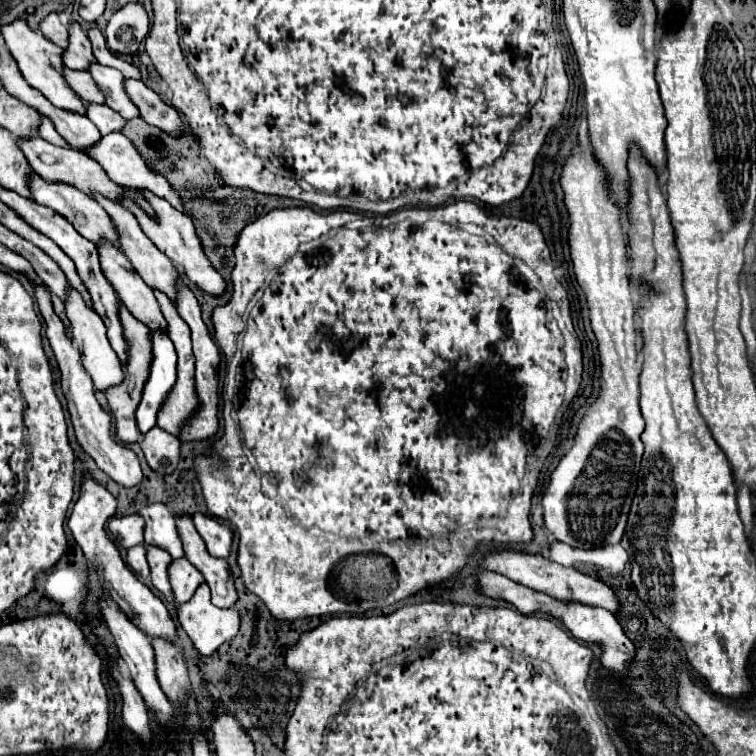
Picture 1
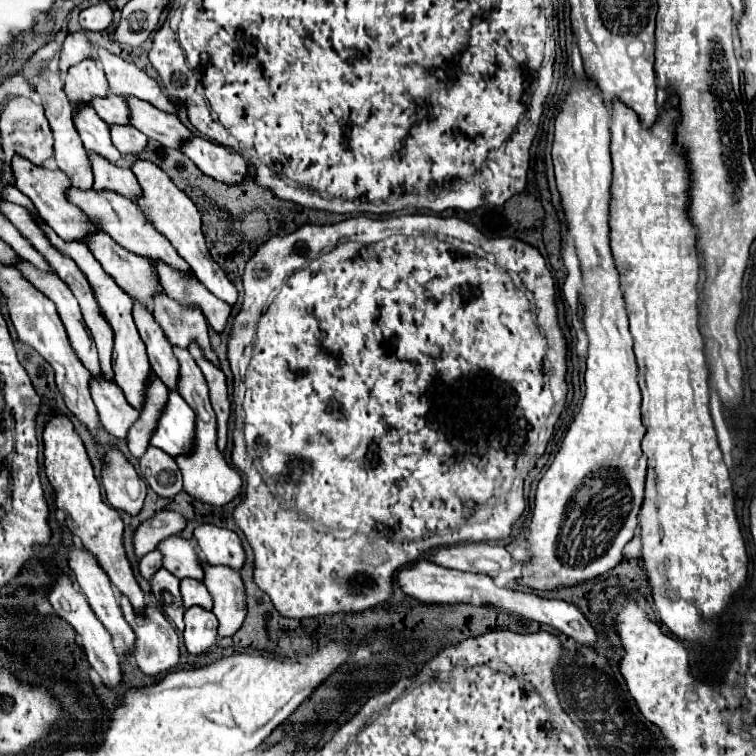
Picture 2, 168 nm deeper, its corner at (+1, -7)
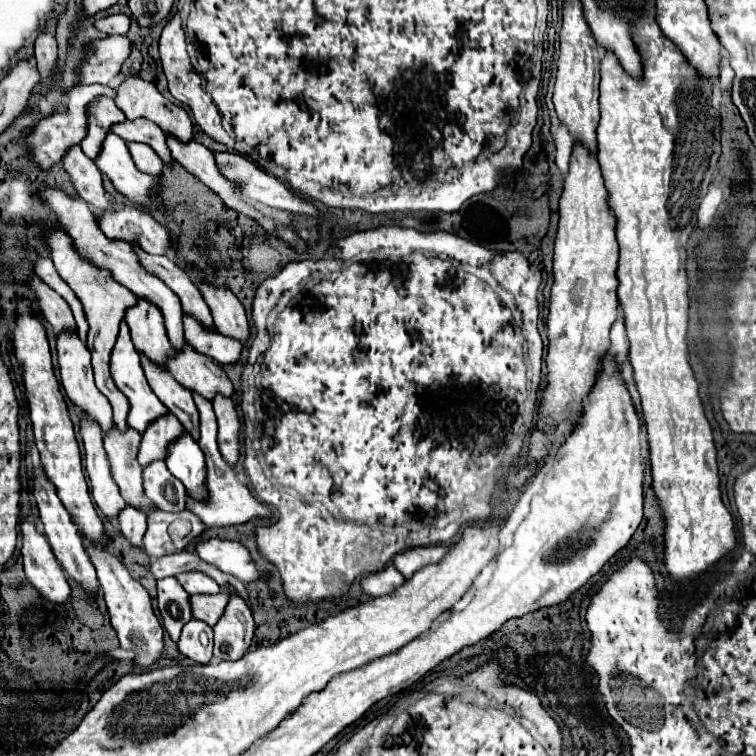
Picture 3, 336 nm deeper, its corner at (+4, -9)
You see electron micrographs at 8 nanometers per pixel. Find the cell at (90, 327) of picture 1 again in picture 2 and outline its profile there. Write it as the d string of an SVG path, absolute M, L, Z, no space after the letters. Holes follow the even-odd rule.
M103 373L91 377L89 389L103 427L117 439L125 439L129 425L137 421L137 409L127 403L123 389L119 389L115 379L107 379Z

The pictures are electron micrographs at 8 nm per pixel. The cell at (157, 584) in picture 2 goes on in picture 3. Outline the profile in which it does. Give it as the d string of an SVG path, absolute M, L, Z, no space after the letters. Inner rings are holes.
M174 577L158 581L158 609L162 615L164 629L172 641L178 641L182 627L192 619L190 595Z

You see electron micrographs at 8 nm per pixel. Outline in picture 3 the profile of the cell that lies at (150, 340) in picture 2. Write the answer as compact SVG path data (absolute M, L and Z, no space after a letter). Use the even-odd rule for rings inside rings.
M144 355L142 367L156 397L168 407L170 413L178 417L178 421L194 437L194 441L198 441L198 409L194 405L192 393L178 385L178 381L166 369L160 369L158 365L150 363Z

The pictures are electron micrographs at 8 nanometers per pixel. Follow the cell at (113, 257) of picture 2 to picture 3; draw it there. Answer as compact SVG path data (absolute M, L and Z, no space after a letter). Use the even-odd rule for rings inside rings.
M138 301L138 307L130 307L130 311L126 311L126 325L138 353L166 369L166 361L174 357L174 347L170 347L170 341L166 339L162 313L158 313L158 307Z

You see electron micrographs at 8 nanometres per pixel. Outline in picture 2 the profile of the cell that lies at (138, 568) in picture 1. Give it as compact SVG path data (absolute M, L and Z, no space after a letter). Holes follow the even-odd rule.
M159 551L147 553L139 559L139 573L143 579L149 579L159 567L161 567L161 553Z

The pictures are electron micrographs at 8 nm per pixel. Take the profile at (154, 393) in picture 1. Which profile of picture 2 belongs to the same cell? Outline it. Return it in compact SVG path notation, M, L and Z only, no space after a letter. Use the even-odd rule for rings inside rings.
M169 389L167 403L163 405L149 443L163 449L171 457L187 453L193 447L193 425L193 409L189 409L175 389Z

